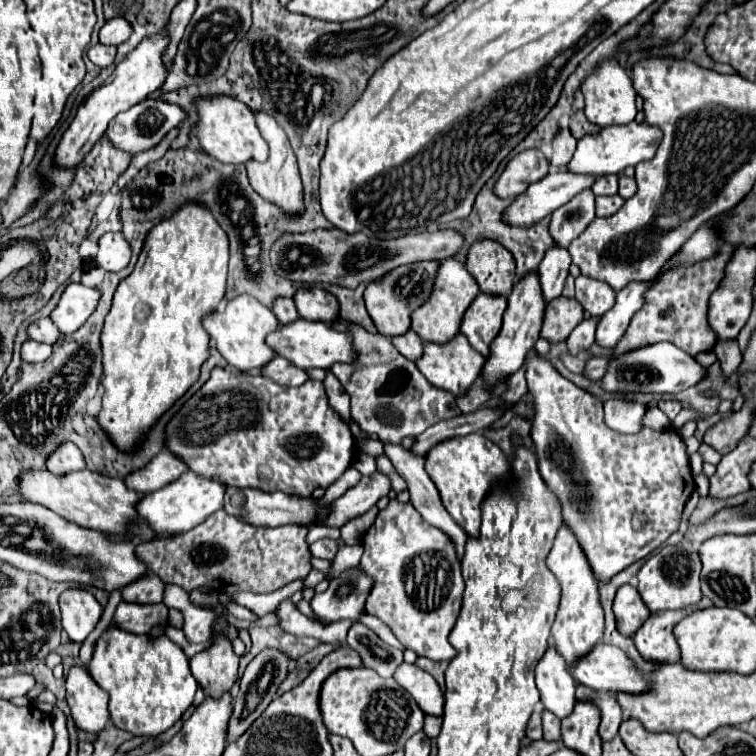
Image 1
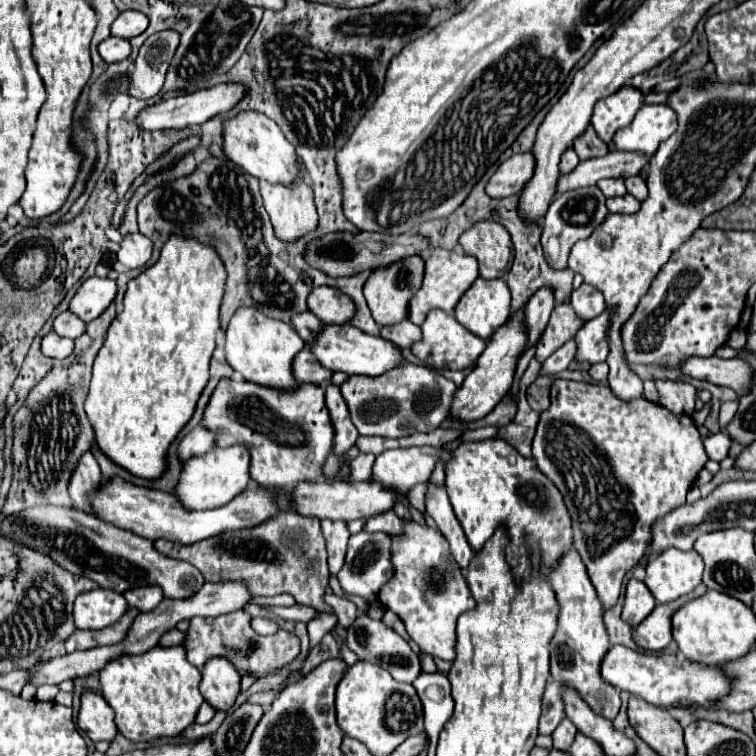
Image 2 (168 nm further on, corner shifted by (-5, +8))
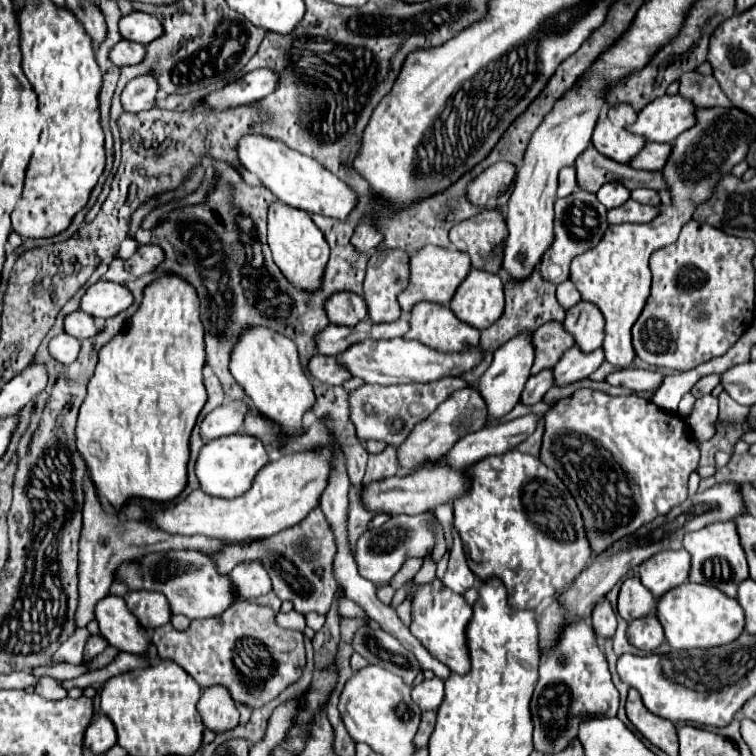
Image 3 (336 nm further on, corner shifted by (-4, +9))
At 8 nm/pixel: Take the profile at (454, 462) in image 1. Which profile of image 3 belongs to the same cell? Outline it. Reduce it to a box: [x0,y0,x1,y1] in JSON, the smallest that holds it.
[453,449,591,609]

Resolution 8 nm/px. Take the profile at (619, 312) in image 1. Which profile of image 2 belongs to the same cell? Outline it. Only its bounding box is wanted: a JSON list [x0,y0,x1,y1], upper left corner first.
[574,310,610,366]

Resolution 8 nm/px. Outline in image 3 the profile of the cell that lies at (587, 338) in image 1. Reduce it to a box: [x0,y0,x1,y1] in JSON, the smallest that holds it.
[521,369,553,405]

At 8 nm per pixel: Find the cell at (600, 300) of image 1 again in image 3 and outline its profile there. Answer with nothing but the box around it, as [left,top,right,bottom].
[563,301,603,351]

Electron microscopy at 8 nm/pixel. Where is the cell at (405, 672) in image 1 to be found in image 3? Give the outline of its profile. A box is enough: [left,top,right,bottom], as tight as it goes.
[413,677,443,711]

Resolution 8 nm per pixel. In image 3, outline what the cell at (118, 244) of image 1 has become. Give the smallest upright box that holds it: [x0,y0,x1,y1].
[125,245,163,277]

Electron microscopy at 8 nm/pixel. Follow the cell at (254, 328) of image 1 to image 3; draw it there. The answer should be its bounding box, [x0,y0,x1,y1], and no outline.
[231,325,315,435]

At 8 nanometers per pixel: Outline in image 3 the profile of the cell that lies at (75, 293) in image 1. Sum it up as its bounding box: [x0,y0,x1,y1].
[79,279,133,319]

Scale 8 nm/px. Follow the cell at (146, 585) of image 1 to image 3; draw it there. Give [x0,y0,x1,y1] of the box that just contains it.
[125,591,171,629]

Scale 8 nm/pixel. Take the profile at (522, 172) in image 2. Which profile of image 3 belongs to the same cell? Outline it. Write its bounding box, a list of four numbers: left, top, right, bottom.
[467,161,517,205]

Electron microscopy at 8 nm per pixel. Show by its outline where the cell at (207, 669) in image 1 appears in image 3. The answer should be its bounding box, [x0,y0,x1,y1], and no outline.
[197,685,239,733]

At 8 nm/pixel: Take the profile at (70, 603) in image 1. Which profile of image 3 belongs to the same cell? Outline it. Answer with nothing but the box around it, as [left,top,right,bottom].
[95,595,149,653]

